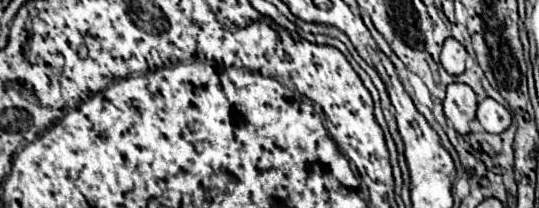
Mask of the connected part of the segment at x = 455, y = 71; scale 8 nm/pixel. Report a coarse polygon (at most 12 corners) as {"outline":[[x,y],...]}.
{"outline":[[447,39],[441,65],[449,75],[465,71],[467,51],[457,39]]}

